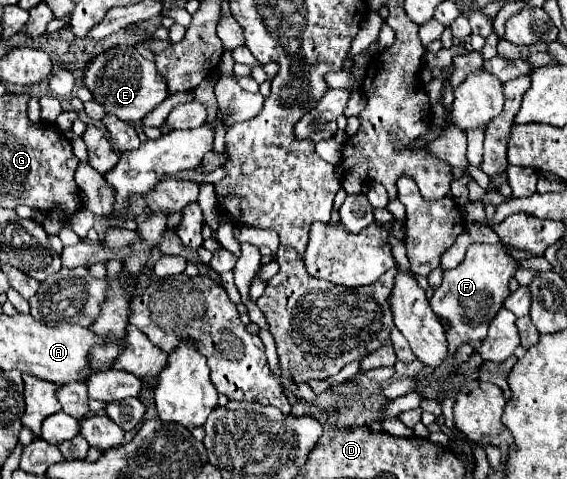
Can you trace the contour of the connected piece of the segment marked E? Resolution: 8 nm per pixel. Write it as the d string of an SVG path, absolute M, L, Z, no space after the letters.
M117 45L105 53L93 57L83 71L85 87L93 93L93 99L105 107L109 115L115 115L121 121L137 123L153 111L165 97L165 79L157 71L155 63L147 61L135 47L131 45Z

